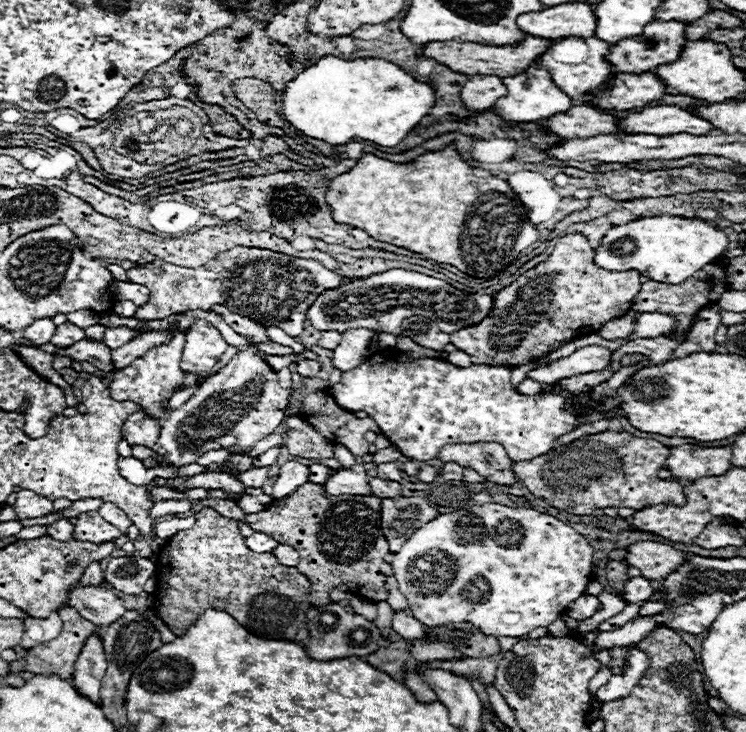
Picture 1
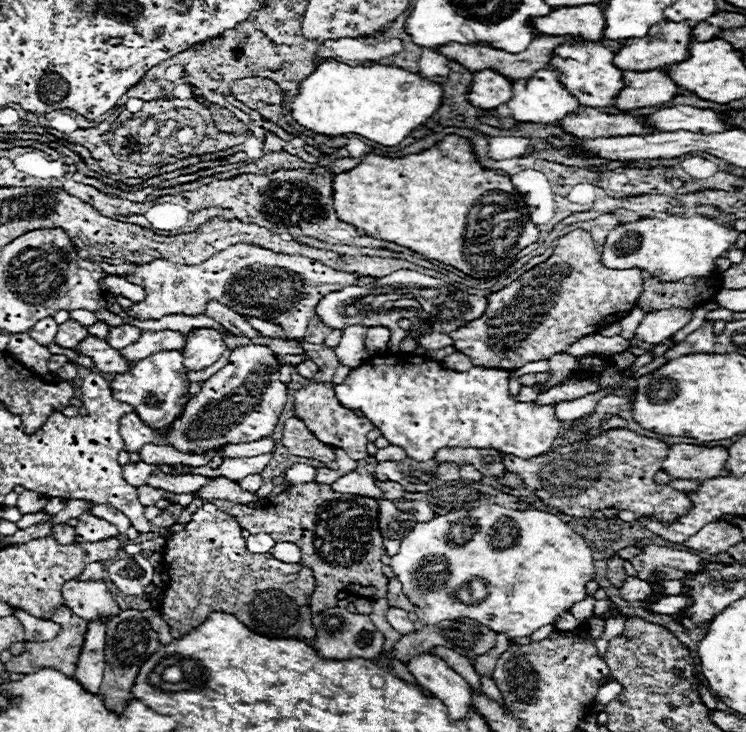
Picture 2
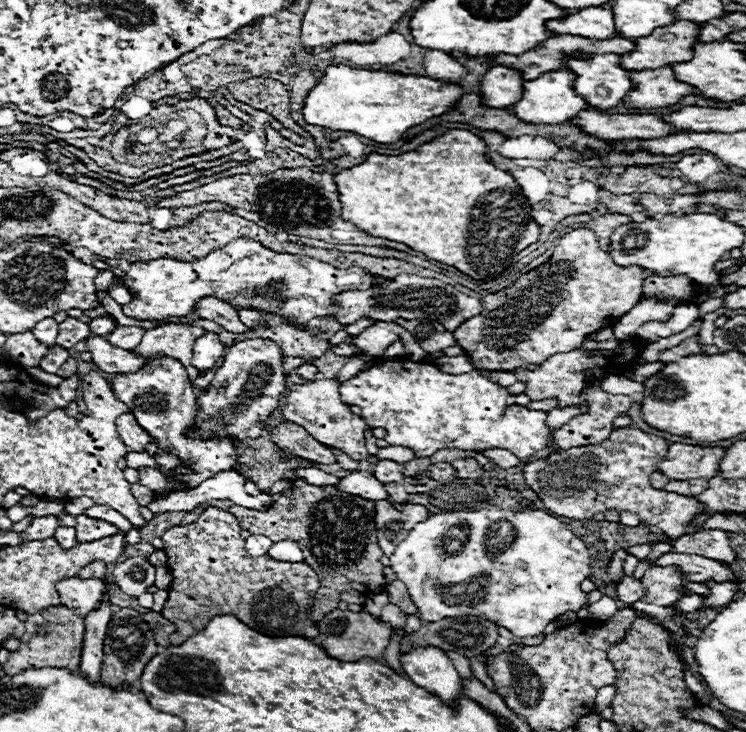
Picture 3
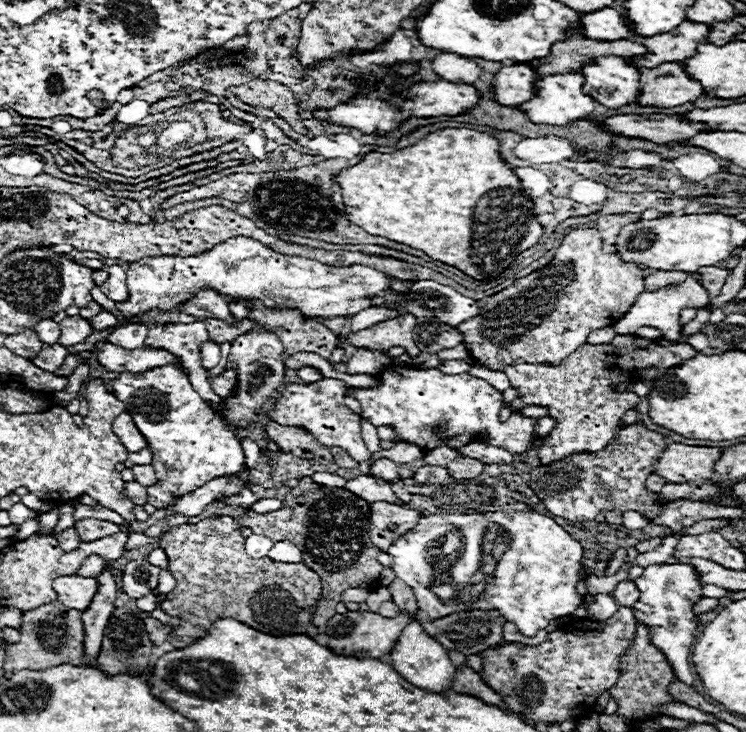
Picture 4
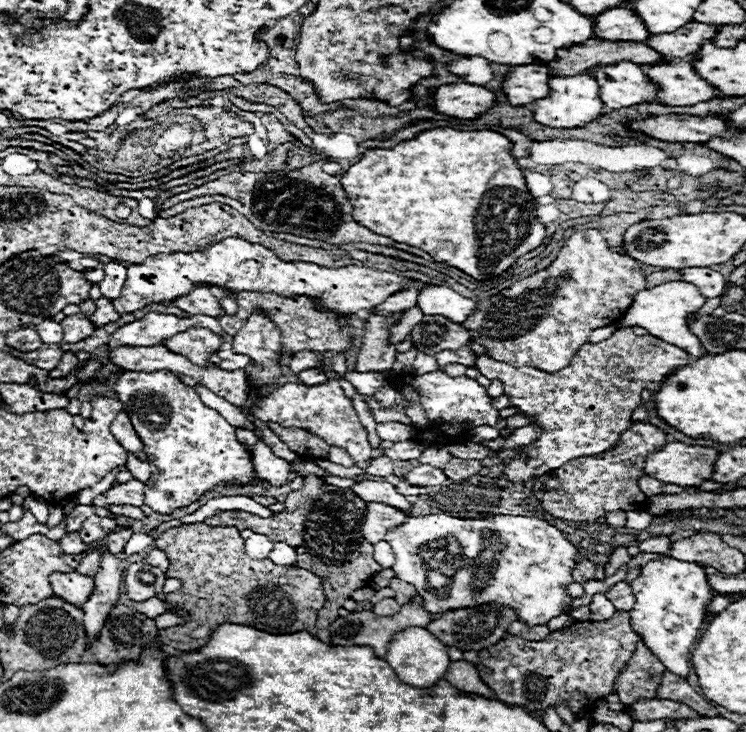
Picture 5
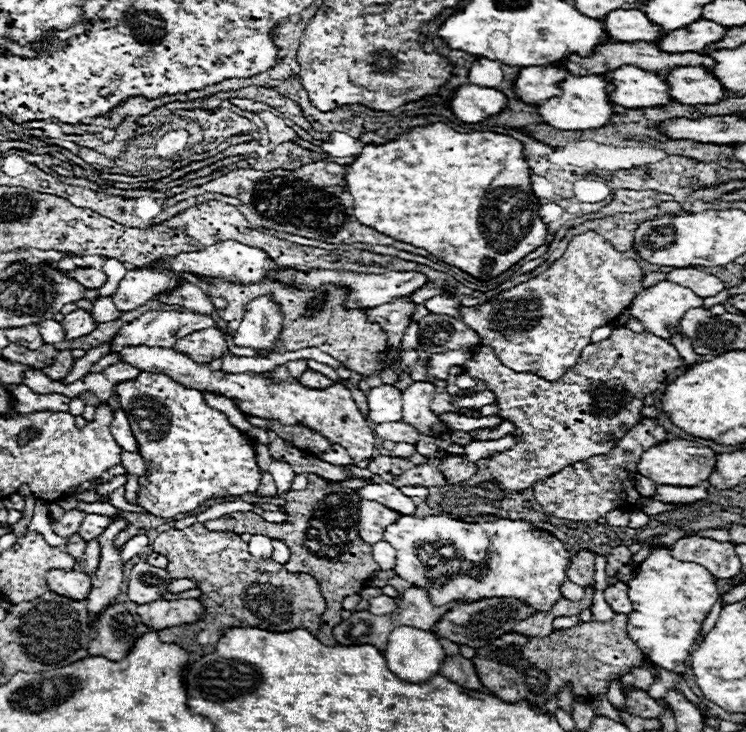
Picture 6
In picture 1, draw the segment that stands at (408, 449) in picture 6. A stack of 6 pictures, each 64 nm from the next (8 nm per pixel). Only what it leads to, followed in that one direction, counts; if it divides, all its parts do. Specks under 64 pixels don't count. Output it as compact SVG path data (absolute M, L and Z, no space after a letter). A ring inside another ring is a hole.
M388 446L388 448L378 450L378 452L374 454L374 464L382 464L382 462L388 462L388 460L398 460L398 458L402 458L402 454L396 452L396 450L392 450L392 448Z

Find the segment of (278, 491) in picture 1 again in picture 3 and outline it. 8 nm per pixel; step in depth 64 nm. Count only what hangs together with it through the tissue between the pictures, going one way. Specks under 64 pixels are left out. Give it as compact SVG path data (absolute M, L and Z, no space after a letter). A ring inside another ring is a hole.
M298 468L294 476L296 476L296 480L306 480L308 484L314 484L314 486L334 486L338 480L336 476L326 474L318 468Z

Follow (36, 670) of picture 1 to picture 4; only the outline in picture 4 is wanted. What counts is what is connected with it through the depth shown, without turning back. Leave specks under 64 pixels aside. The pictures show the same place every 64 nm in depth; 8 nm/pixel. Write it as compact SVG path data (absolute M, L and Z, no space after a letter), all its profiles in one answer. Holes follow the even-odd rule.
M58 600L40 606L30 612L22 612L20 622L20 642L14 646L4 646L8 650L4 660L4 676L10 678L16 670L42 670L60 664L80 666L84 658L84 628L82 628L82 614L78 610L66 608Z

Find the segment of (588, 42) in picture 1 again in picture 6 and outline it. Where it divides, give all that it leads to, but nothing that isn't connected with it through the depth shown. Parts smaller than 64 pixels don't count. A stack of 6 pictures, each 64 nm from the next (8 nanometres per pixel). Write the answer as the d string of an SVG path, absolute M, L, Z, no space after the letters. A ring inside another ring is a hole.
M624 64L616 70L602 74L602 78L614 84L608 96L614 106L622 108L654 108L670 104L668 84L654 72L646 72L632 64Z

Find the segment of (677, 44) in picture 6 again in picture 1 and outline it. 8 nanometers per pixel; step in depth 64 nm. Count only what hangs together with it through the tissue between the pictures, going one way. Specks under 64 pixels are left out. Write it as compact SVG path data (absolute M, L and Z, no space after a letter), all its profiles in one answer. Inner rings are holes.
M650 22L644 26L644 32L636 38L624 38L624 42L616 42L610 46L610 52L606 54L606 60L612 66L612 72L626 72L626 74L642 74L650 72L650 68L656 68L660 64L674 62L682 48L686 44L684 38L684 22Z

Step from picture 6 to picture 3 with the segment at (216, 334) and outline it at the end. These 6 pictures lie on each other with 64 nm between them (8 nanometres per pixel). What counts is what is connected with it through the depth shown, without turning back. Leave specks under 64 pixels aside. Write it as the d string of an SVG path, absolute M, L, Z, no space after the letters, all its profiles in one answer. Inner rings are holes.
M164 324L152 330L144 332L144 338L140 344L132 350L140 356L154 356L154 354L172 354L174 358L180 358L184 362L184 368L188 370L190 378L196 380L198 370L190 366L192 358L192 342L204 334L204 328L198 324L184 326L184 324Z

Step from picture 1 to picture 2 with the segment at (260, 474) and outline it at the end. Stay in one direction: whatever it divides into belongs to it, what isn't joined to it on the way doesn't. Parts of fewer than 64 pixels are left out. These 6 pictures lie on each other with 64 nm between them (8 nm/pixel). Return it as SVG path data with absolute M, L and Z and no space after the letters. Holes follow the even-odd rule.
M250 474L250 476L246 476L246 478L240 480L240 486L244 490L248 490L248 492L256 492L262 486L262 476L260 474Z

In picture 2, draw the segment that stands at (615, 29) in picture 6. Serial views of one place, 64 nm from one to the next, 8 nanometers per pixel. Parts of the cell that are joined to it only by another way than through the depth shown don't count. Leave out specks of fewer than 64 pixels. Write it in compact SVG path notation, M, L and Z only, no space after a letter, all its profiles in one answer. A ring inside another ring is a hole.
M594 4L560 6L550 14L532 18L532 28L546 36L576 36L582 40L600 40L604 30L602 10Z

